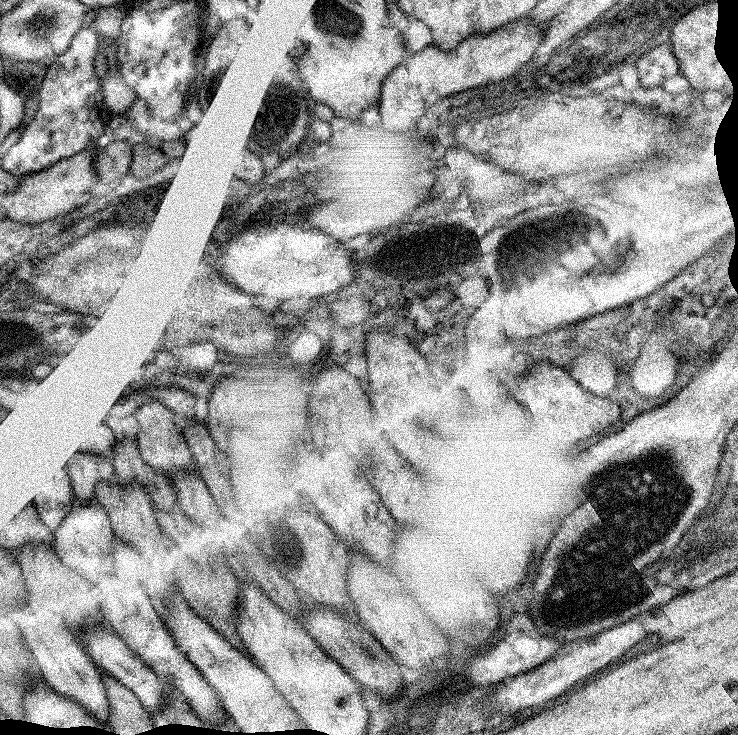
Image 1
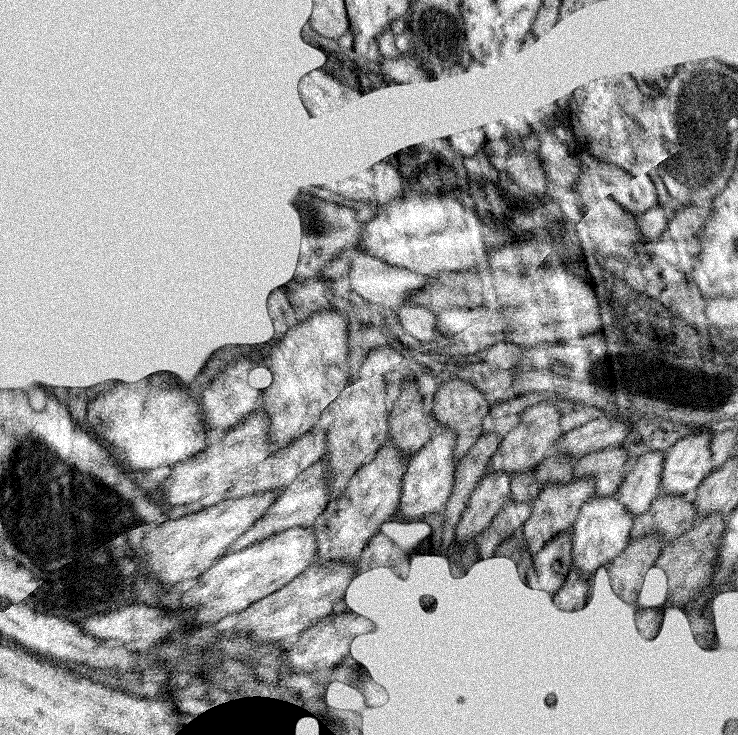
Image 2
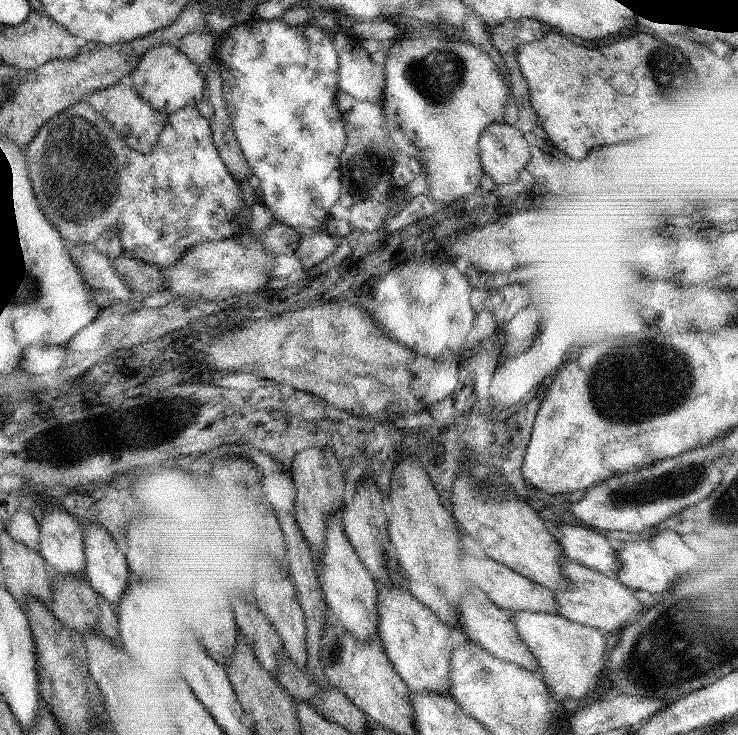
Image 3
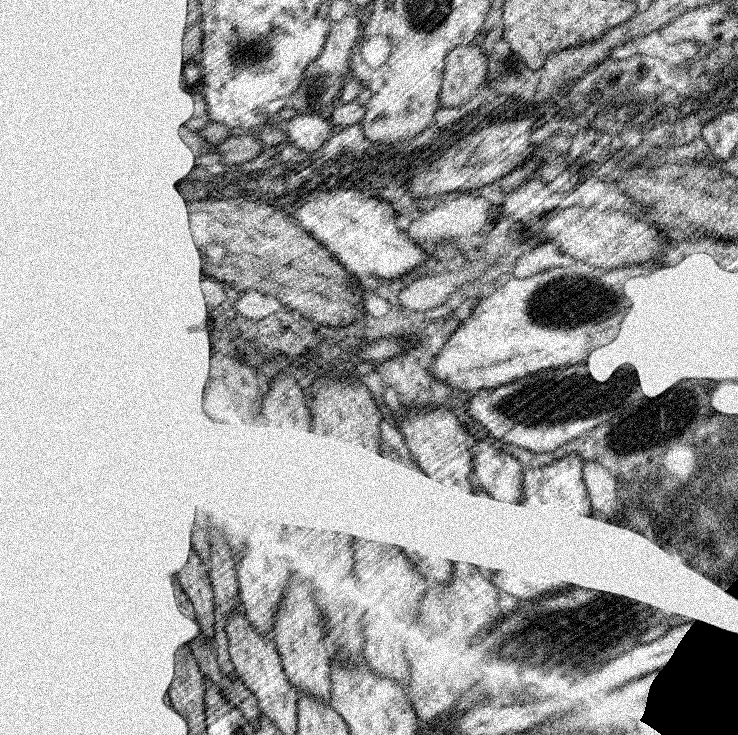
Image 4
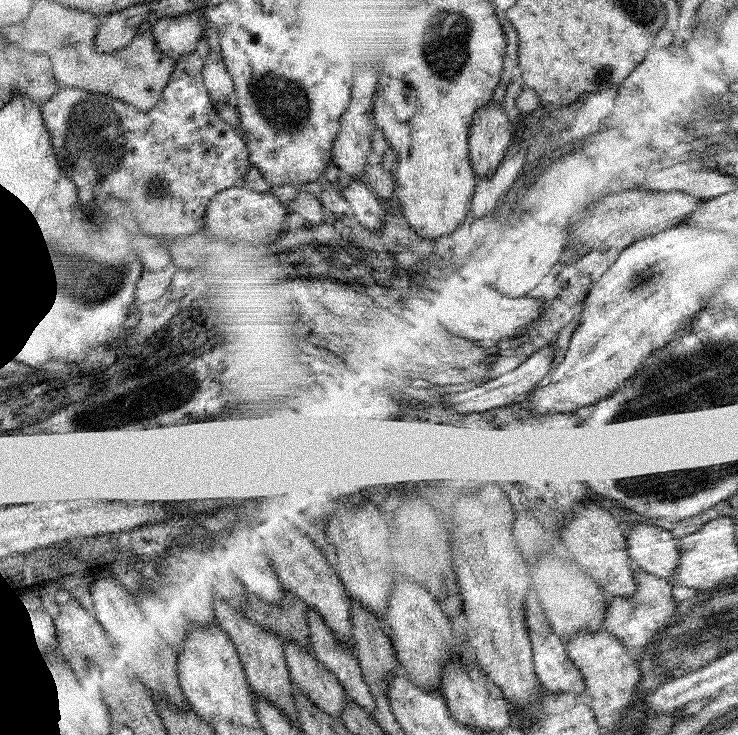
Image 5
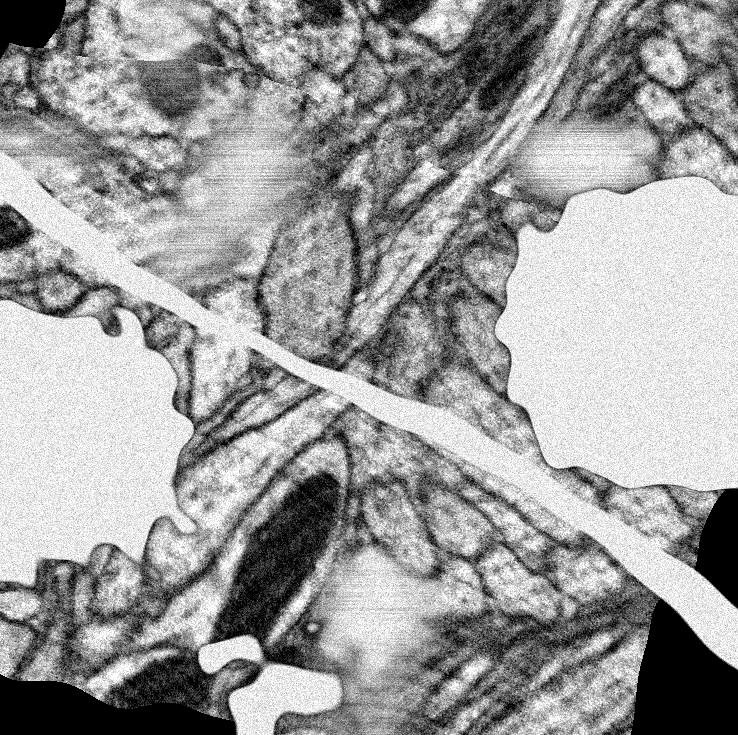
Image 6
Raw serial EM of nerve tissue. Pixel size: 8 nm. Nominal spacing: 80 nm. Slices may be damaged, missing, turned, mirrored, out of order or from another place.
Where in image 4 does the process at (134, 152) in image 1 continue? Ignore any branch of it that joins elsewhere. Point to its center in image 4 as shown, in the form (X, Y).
(238, 150)

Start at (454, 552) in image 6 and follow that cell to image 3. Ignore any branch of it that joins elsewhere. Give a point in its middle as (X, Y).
(514, 593)

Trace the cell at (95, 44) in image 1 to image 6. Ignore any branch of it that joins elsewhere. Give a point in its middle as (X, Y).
(292, 7)

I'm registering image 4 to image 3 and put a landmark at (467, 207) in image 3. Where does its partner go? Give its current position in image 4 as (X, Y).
(406, 136)

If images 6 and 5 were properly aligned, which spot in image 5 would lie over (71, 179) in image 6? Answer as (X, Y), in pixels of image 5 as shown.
(410, 76)

